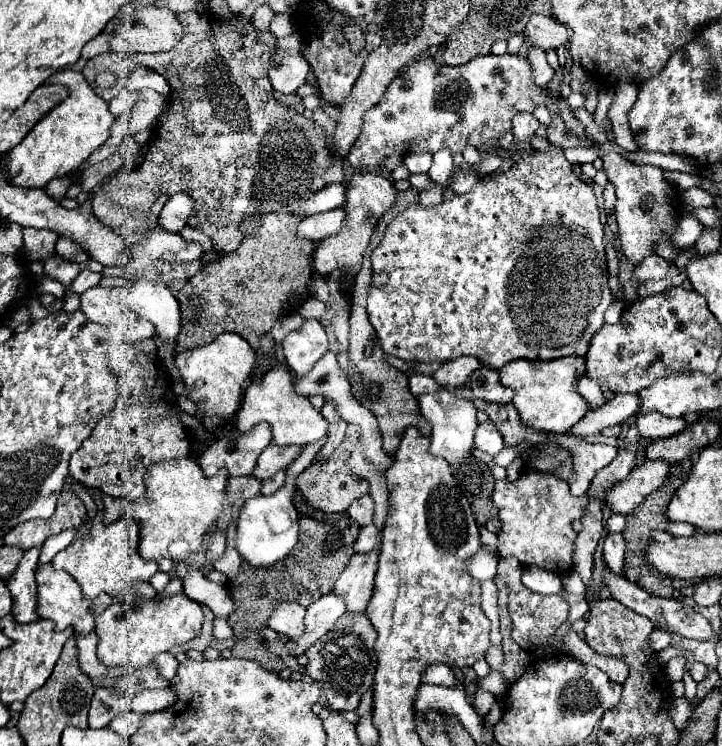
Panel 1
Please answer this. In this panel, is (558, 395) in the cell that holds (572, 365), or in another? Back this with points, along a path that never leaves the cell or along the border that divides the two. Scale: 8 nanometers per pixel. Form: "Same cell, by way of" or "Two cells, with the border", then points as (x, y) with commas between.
Same cell, by way of (558, 380)

